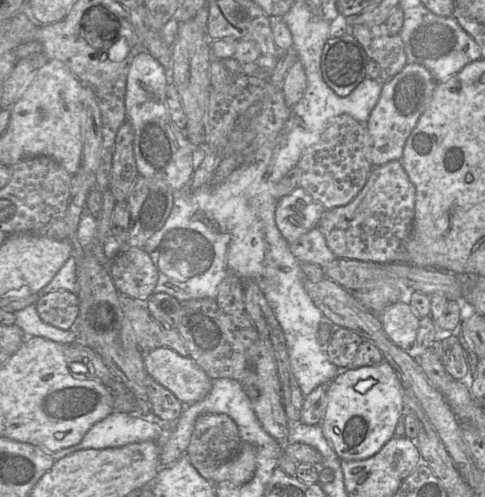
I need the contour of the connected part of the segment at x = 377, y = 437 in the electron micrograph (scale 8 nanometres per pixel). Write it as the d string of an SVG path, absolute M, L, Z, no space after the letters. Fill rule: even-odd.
M384 360L377 366L363 366L359 368L339 368L340 373L329 383L327 390L326 413L321 423L324 436L341 460L364 460L377 454L382 447L395 436L395 428L398 420L404 415L404 390L405 387L393 367Z

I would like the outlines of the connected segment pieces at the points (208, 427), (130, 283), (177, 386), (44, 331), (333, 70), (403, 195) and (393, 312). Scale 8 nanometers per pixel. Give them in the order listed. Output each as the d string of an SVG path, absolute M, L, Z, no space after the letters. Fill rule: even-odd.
M206 413L195 421L186 456L202 477L211 480L213 471L237 455L242 443L230 416Z
M125 247L108 267L114 285L120 293L147 301L158 281L158 271L148 252L139 247Z
M159 347L144 353L148 375L170 390L184 405L204 399L213 380L191 357L183 357L168 347Z
M35 304L14 313L16 316L15 324L22 329L27 337L43 337L61 344L77 342L74 331L62 330L45 323L40 318Z
M351 34L330 37L321 56L321 71L326 84L340 97L347 97L367 77L369 58Z
M393 160L372 168L367 183L347 205L326 209L317 228L323 233L327 245L336 258L371 261L376 263L408 262L406 245L415 217L416 188L409 179L401 160Z
M399 301L386 307L379 315L390 340L404 351L409 351L416 342L420 318L409 303Z

